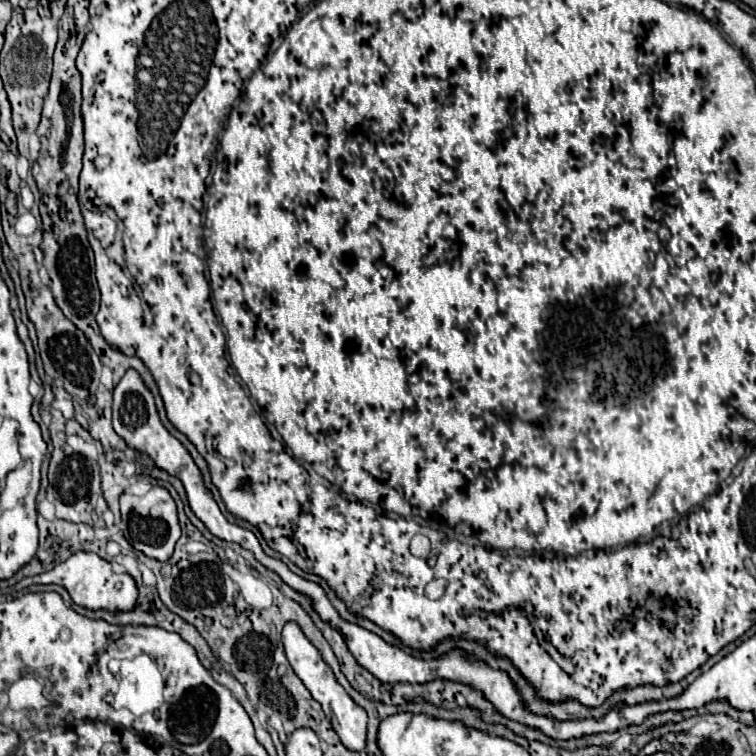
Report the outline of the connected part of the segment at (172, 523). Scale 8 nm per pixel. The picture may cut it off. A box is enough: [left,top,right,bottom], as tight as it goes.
[121,486,181,562]

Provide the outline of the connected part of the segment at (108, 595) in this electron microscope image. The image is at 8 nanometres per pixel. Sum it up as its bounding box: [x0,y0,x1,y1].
[15,552,137,612]

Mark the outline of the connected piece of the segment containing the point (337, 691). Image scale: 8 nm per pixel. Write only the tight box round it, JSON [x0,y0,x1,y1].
[281,622,367,752]

